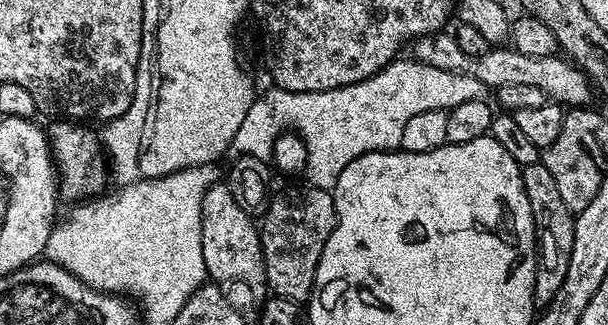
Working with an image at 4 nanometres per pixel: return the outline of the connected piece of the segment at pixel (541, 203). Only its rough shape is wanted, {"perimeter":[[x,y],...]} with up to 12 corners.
{"perimeter":[[543,163],[525,164],[537,263],[534,302],[565,282],[576,213]]}

